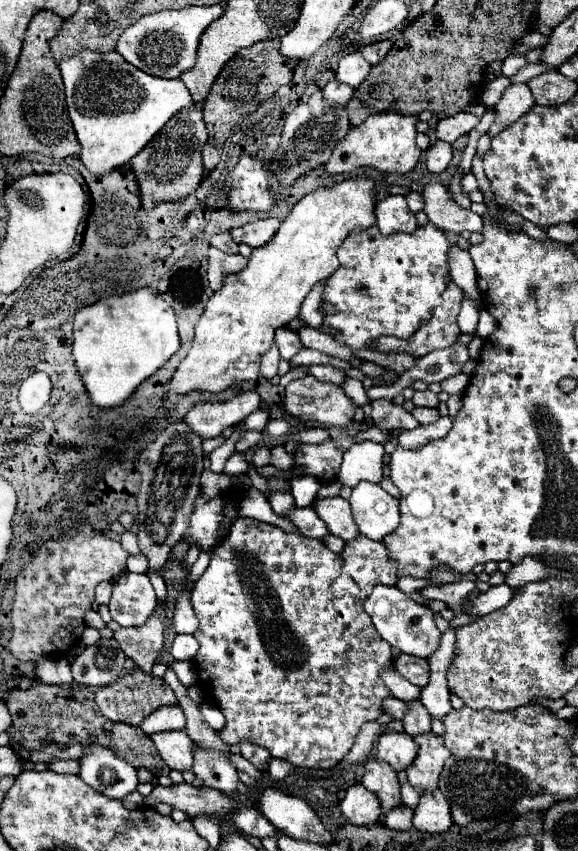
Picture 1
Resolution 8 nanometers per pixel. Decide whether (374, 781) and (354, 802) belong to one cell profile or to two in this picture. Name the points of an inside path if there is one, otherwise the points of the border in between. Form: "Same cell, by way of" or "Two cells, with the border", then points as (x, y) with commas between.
Two cells, with the border (361, 784), (362, 786), (364, 786), (364, 788), (366, 788), (366, 790), (373, 792), (378, 797), (382, 818)

